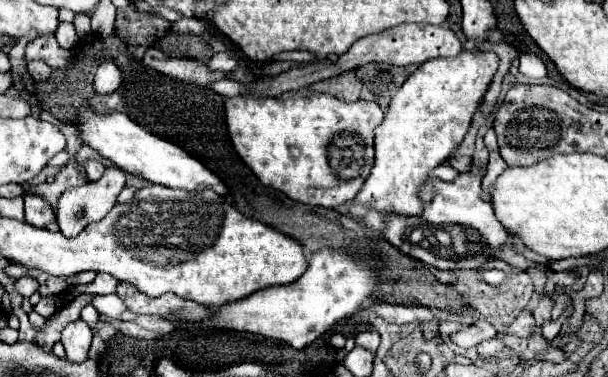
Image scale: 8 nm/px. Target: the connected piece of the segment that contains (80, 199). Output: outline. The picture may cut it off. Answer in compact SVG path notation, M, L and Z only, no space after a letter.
M107 169L105 175L99 181L95 181L95 183L83 183L83 185L67 189L57 201L57 223L59 223L61 233L65 237L75 237L89 223L101 221L111 211L111 207L115 207L117 195L121 193L123 187L125 187L125 173L123 173L123 169Z

